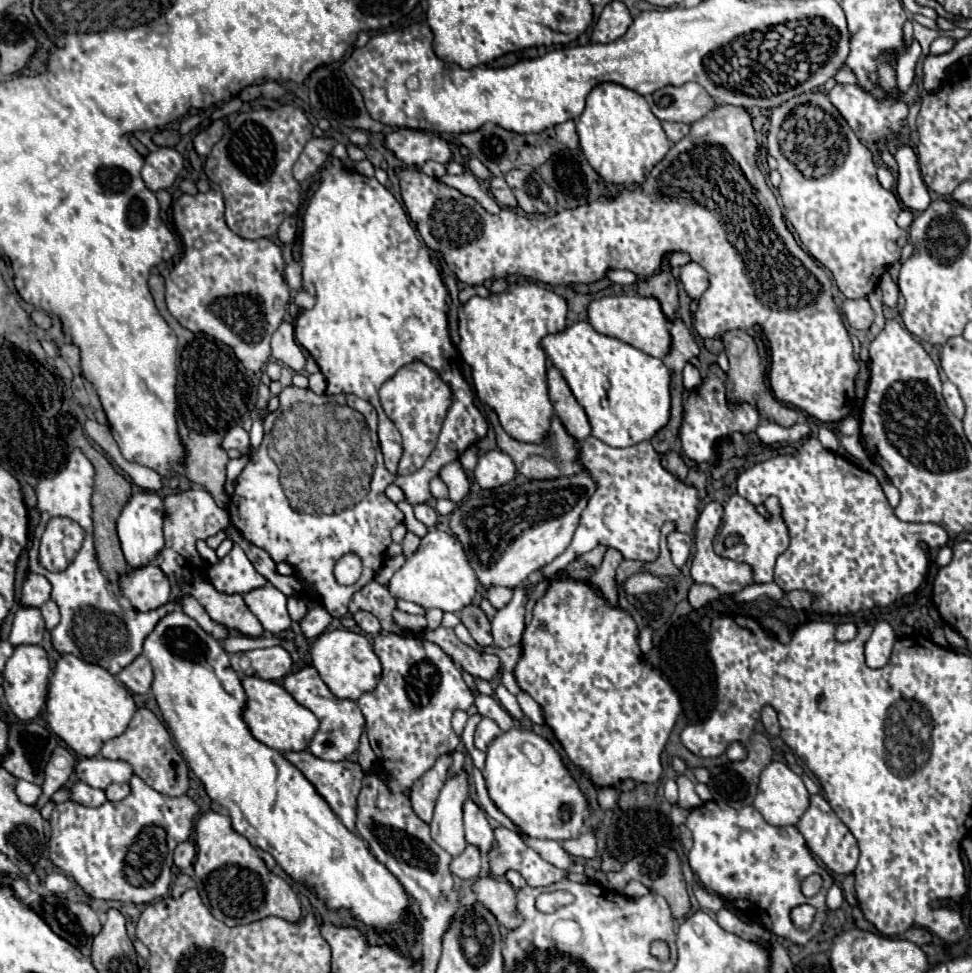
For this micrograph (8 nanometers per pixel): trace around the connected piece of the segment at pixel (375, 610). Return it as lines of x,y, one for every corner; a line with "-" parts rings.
374,580
370,584
366,584
362,590
358,590
358,594
354,594
354,598
350,600
350,612
354,612
354,608
360,608
360,610
374,614
380,620
382,630
386,630
386,632
394,632
398,636
412,636
410,632
402,630
394,622
392,612
396,608
396,600
388,592
388,588
374,582

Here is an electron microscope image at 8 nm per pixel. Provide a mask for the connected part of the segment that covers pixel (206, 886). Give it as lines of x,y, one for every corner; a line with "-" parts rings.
218,812
202,814
196,824
196,846
198,856
194,870
200,882
196,888
206,908
226,926
250,924
266,916
280,916
284,920
296,922
302,916
298,896
290,884
266,868
258,850
232,828
228,816

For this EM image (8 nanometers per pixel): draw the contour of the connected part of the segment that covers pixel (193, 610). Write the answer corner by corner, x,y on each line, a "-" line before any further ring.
184,594
184,596
180,596
180,606
182,606
182,610
190,616
190,618
194,618
208,634
212,634
214,638
226,638
228,636
228,630
224,628
224,626
218,626
208,614
206,614
206,610
202,608
202,604
196,600
196,598
192,598
192,594

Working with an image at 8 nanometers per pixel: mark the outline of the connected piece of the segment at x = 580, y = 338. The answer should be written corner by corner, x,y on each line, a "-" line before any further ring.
590,322
550,334
542,340
546,356
562,372
574,398
586,410
592,436
626,448
650,440
670,420
670,370
662,360
618,340
598,334

